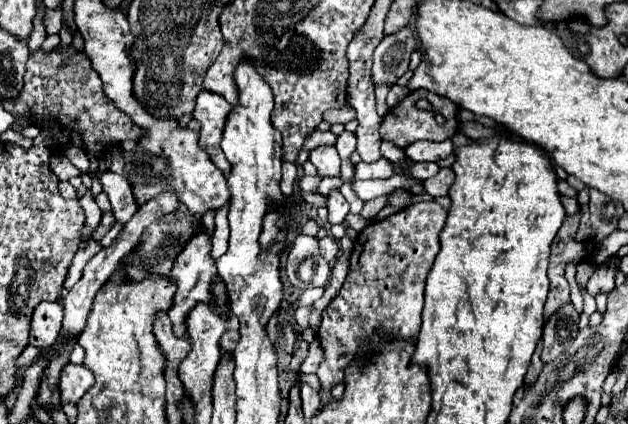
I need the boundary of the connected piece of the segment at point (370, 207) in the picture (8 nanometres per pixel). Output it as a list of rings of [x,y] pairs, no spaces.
[[[381,196],[381,198],[375,198],[375,200],[369,200],[369,202],[365,202],[365,206],[363,206],[363,212],[361,212],[361,216],[365,216],[367,220],[371,220],[371,218],[375,218],[375,214],[385,206],[385,196]]]

